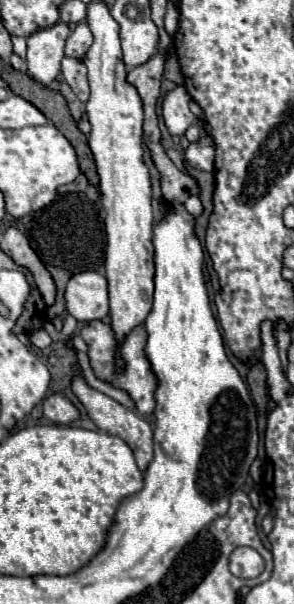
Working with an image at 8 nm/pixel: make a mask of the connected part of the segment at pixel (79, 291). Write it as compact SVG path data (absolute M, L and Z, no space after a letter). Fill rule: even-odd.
M85 271L71 277L65 291L65 301L67 311L81 323L105 319L109 313L107 279L95 271Z

